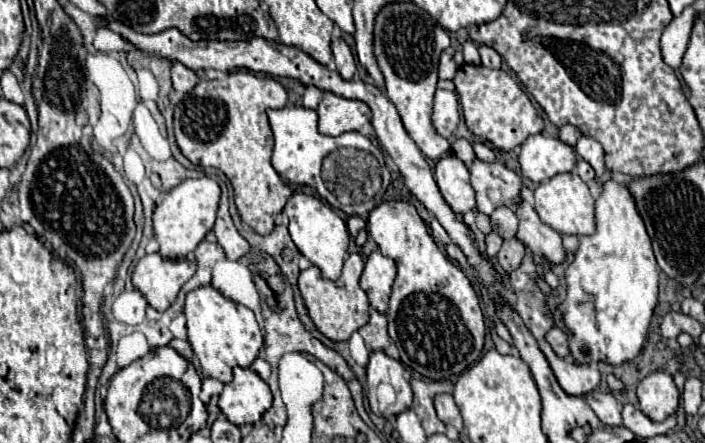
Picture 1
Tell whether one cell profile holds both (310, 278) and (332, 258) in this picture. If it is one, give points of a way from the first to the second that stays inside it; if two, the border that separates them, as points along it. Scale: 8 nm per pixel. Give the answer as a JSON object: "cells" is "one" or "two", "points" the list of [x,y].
{"cells":"two","points":[[313,265],[321,269],[325,279],[337,280],[342,275],[346,256],[348,256],[350,251]]}

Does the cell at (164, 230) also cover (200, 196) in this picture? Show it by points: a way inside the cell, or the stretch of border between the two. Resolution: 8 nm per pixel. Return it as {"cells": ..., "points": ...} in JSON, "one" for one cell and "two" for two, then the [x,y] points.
{"cells":"one","points":[[164,229]]}

